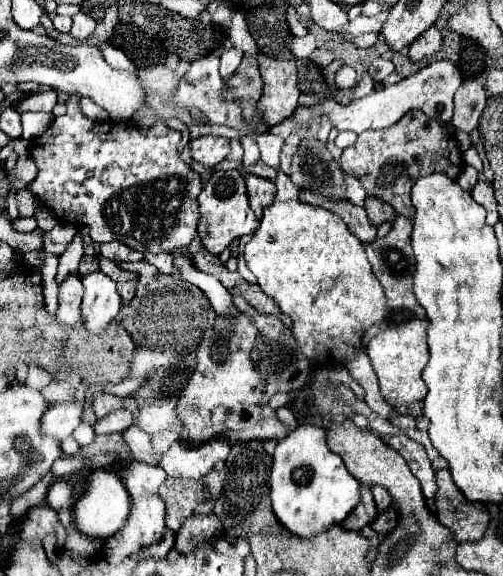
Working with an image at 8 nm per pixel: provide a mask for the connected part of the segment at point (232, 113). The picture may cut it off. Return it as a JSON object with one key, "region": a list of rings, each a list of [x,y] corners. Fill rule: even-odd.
{"region":[[[213,54],[200,57],[191,62],[189,70],[180,79],[174,95],[170,97],[170,105],[176,107],[176,109],[186,109],[186,111],[188,109],[198,109],[198,111],[202,111],[202,115],[206,117],[206,121],[210,125],[222,123],[222,125],[228,125],[228,127],[234,127],[234,129],[244,129],[244,131],[256,133],[256,127],[252,127],[250,123],[246,123],[240,117],[240,107],[238,107],[236,101],[222,101],[220,99],[222,87],[224,87],[224,81],[220,79],[219,58],[214,57]]]}

